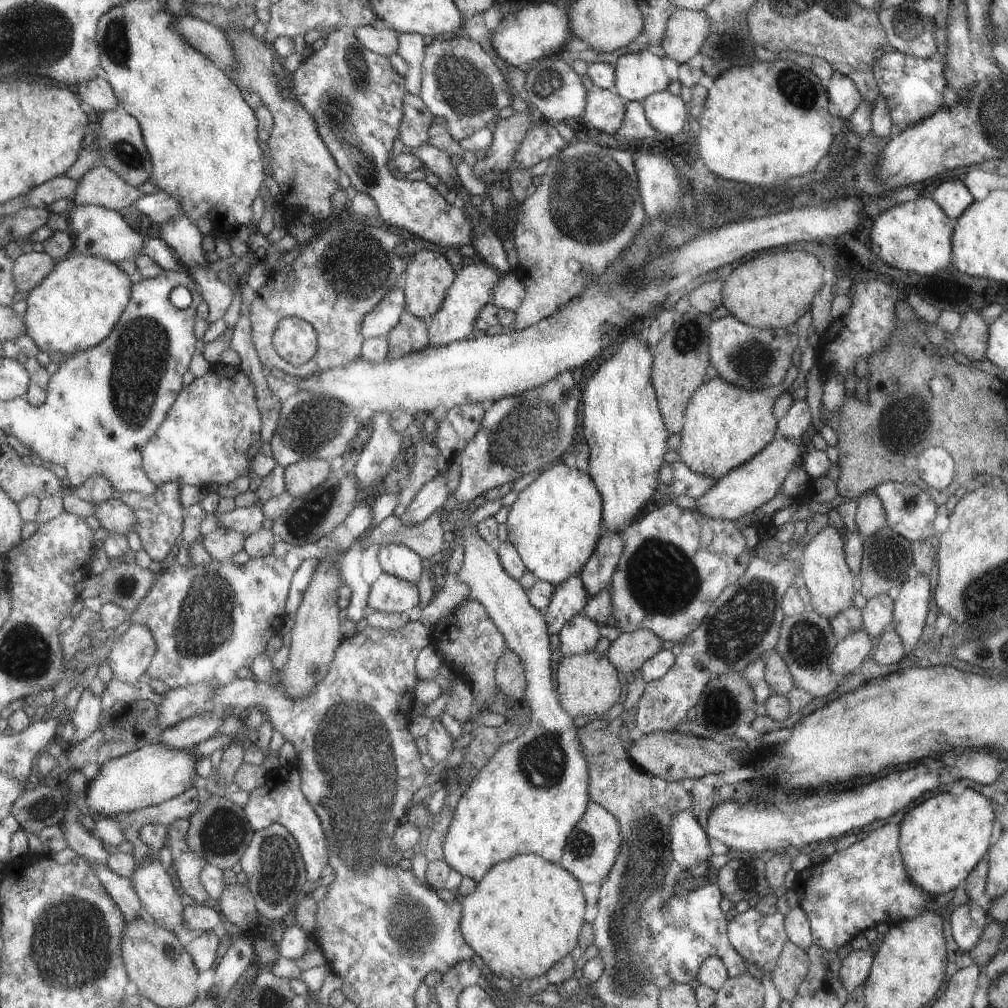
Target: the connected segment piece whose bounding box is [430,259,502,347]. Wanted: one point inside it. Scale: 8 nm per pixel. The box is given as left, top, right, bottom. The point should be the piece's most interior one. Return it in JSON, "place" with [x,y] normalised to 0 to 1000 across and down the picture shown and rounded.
{"place":[472,279]}

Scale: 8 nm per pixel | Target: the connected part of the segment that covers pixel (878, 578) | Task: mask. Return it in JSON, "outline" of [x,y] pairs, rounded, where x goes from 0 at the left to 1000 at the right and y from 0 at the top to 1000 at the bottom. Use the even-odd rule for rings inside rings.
{"outline":[[[881,522],[875,523],[869,530],[857,533],[854,559],[851,586],[860,594],[869,590],[879,590],[883,583],[893,582],[907,569],[904,537]]]}

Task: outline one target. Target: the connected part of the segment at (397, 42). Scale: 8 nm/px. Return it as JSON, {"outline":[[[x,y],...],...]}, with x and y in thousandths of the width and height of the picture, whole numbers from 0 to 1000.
{"outline":[[[363,25],[354,29],[353,34],[365,49],[384,57],[395,53],[398,47],[399,33],[389,27]]]}

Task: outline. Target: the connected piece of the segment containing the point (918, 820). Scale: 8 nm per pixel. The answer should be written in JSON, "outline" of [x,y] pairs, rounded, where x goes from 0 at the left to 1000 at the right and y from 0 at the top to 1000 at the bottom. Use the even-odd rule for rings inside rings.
{"outline":[[[936,782],[897,809],[892,817],[895,853],[903,871],[915,883],[923,887],[946,883],[977,850],[988,812],[984,798],[978,789],[963,782],[958,782],[951,790]]]}

